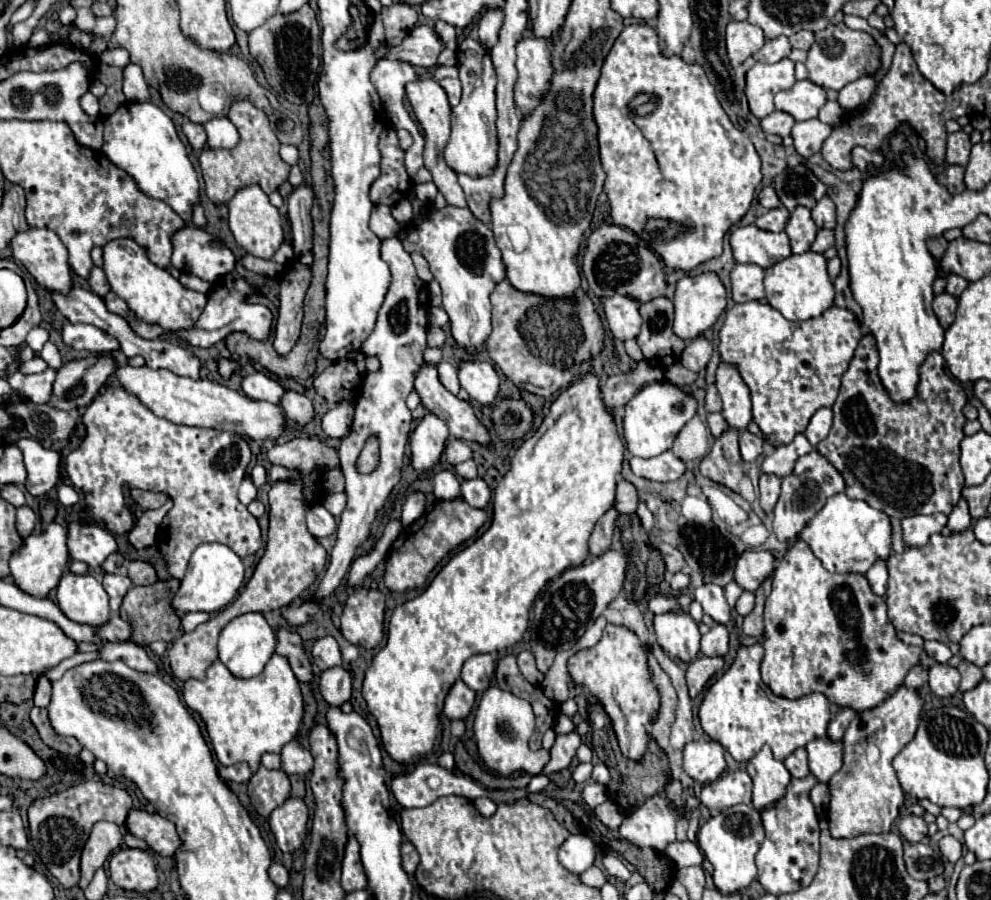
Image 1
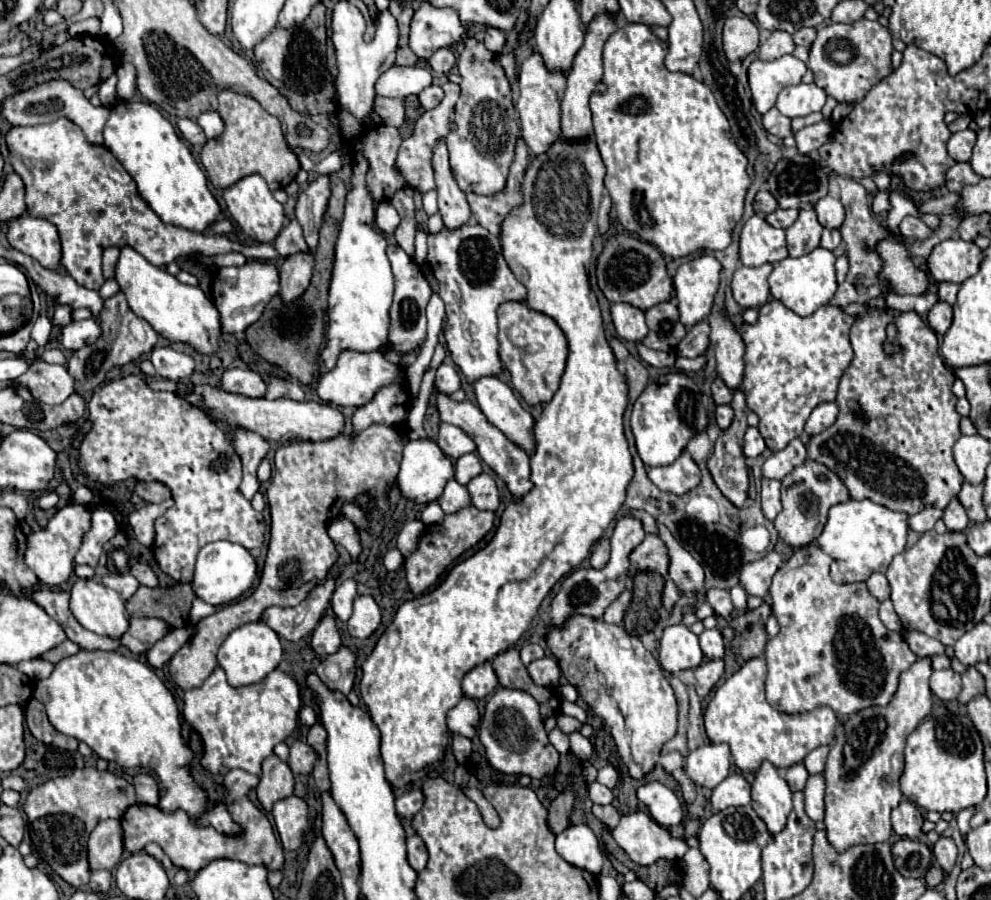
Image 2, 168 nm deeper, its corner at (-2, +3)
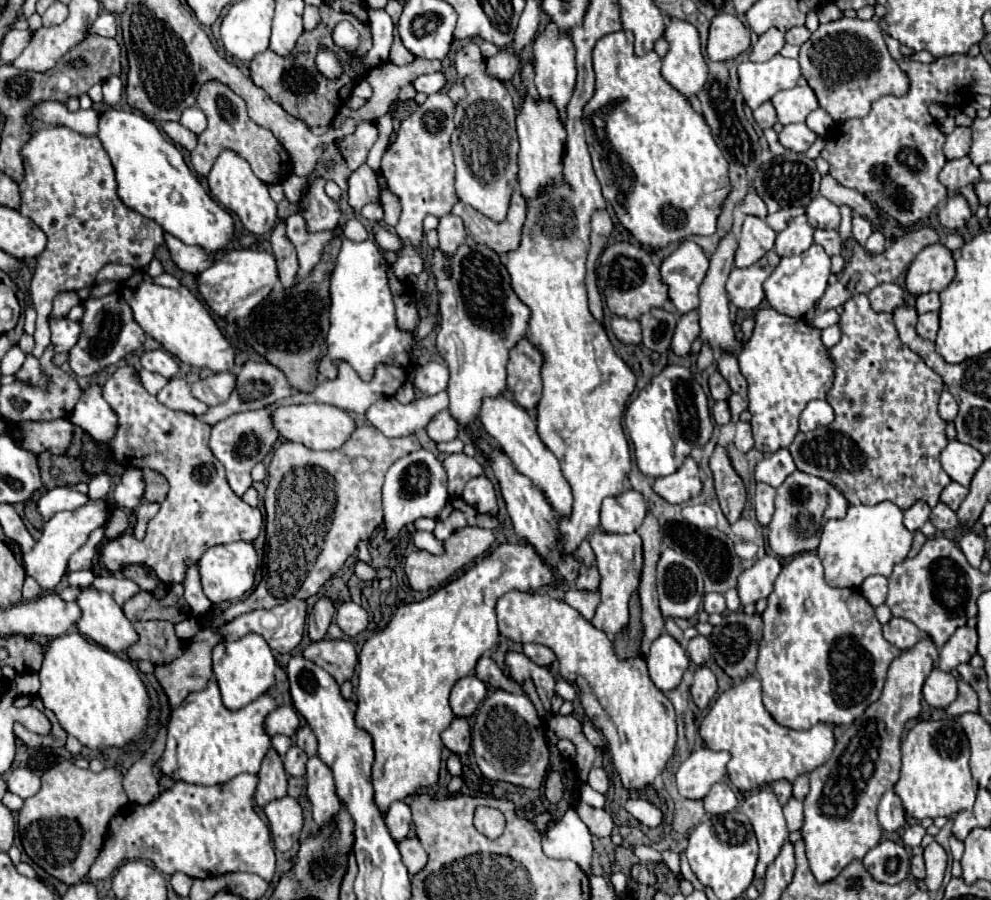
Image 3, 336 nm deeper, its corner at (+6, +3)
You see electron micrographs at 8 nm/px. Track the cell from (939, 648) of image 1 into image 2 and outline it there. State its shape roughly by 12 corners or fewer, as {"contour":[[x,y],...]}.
{"contour":[[907,631],[917,657],[945,655],[945,645],[919,631]]}

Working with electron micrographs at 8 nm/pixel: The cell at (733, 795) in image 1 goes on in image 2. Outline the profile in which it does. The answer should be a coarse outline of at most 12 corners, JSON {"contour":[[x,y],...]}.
{"contour":[[733,773],[713,789],[715,811],[751,803],[751,783]]}

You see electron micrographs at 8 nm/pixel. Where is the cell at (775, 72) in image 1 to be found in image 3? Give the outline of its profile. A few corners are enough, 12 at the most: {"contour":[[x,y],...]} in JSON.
{"contour":[[775,55],[739,65],[739,89],[753,111],[795,87],[797,59]]}

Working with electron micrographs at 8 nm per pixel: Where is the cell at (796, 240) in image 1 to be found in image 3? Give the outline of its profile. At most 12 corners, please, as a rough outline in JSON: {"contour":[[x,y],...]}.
{"contour":[[805,215],[777,235],[781,257],[799,255],[813,245],[813,227]]}

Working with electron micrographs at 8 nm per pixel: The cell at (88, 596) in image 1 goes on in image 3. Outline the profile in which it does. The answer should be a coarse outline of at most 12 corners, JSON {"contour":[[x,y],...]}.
{"contour":[[83,589],[81,635],[113,653],[139,635],[109,593]]}

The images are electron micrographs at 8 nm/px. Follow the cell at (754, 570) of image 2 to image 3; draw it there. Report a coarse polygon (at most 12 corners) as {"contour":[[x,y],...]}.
{"contour":[[773,555],[739,577],[743,605],[769,597],[781,563]]}

